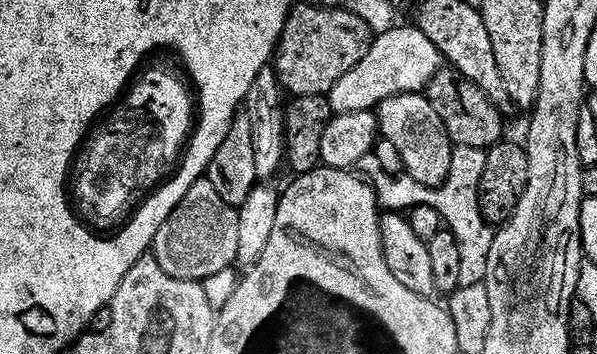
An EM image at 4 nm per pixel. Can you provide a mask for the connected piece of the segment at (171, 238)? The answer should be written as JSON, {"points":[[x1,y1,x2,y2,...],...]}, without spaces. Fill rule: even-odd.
{"points":[[201,178,190,186,186,198,162,222,150,249,151,255,170,278,204,281,210,274,233,267,237,263,238,230,240,213,218,195,218,190,207,178]]}

